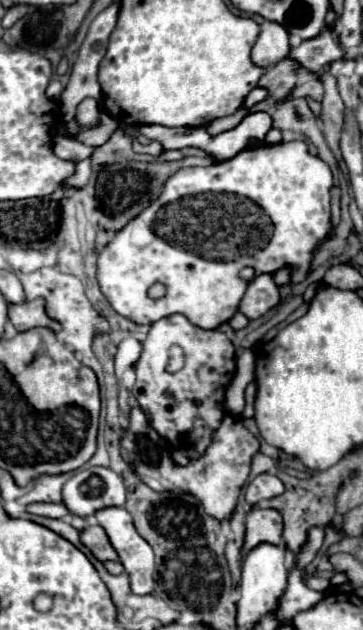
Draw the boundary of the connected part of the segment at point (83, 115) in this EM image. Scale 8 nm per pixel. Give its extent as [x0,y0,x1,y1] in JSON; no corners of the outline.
[76,99,100,127]

